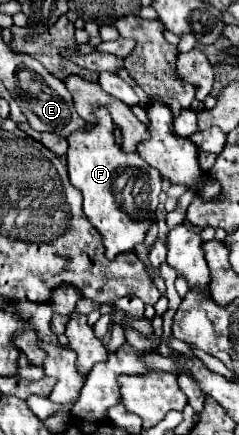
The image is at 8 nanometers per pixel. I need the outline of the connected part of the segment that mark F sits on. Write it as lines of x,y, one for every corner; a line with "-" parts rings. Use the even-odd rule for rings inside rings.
98,109
98,123
90,133
74,133
68,139
68,177
70,183
84,195
84,213
94,229
102,235
106,259
116,259
120,253
134,251
144,241
162,191
160,173
146,165
138,153
124,153
114,141
116,125
106,109

